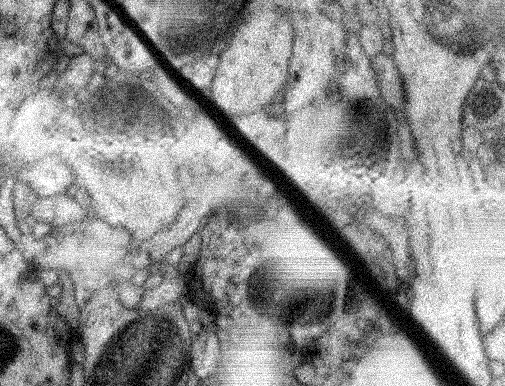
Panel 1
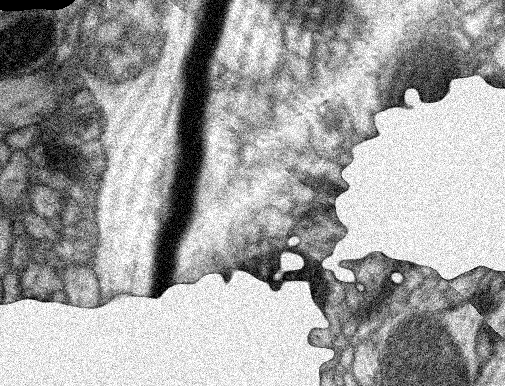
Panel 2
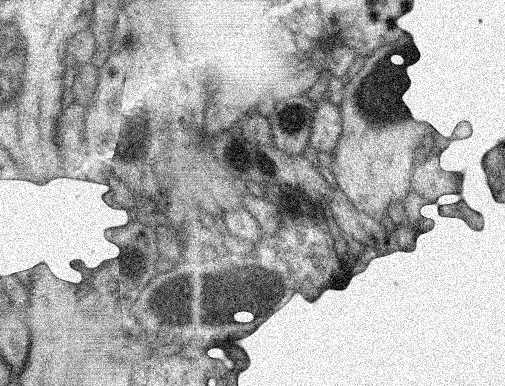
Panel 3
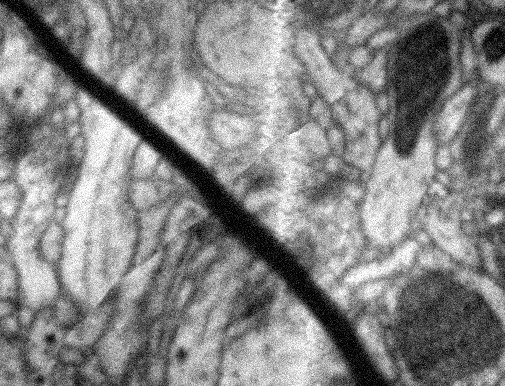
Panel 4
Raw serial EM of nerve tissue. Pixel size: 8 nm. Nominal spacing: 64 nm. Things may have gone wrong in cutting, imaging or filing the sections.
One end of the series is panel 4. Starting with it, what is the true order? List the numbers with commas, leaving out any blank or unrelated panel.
4, 2, 1, 3

